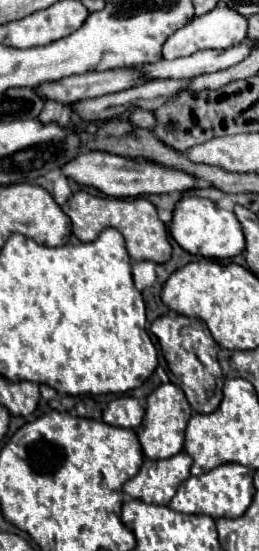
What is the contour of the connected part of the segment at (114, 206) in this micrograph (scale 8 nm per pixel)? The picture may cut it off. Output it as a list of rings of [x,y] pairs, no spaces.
[[[80,190],[62,206],[62,210],[70,216],[72,232],[80,242],[94,242],[104,228],[116,228],[124,236],[126,250],[132,256],[132,260],[136,262],[150,260],[156,264],[164,264],[172,256],[172,246],[166,236],[166,226],[158,218],[154,204],[148,202],[146,198],[130,198],[130,200],[104,198]]]

